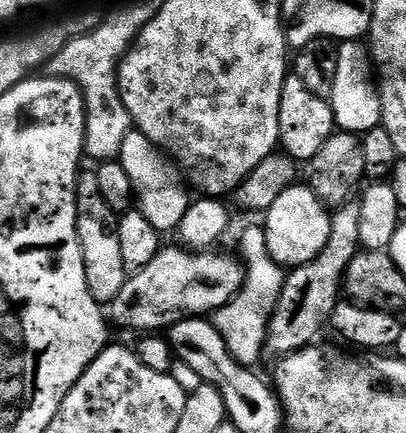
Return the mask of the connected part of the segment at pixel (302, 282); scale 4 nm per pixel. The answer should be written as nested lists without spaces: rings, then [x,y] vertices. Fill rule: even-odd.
[[[359,201],[344,202],[341,206],[335,207],[331,211],[331,215],[330,240],[326,240],[326,248],[322,248],[322,252],[318,252],[318,256],[314,260],[287,271],[282,284],[282,292],[278,296],[278,304],[274,308],[272,319],[268,325],[268,338],[264,342],[265,351],[269,355],[272,353],[273,359],[285,358],[287,354],[293,354],[295,350],[303,350],[305,346],[313,345],[319,339],[316,337],[323,332],[324,326],[326,330],[326,327],[331,323],[334,308],[337,302],[341,301],[344,272],[350,264],[350,260],[354,260],[354,256],[359,254],[362,249],[358,236],[358,227],[362,224]]]

